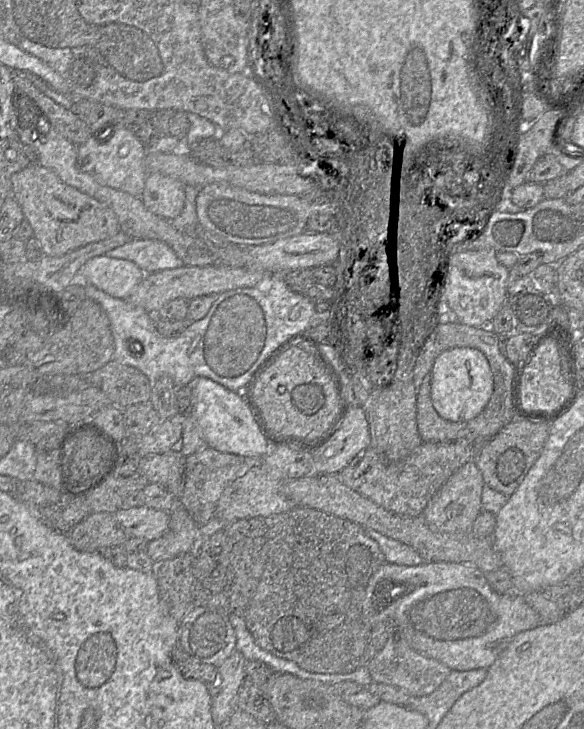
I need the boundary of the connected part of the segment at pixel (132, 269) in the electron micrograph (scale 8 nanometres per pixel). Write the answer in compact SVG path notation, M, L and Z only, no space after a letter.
M108 253L90 258L80 269L87 283L107 294L127 299L144 277L144 272L132 261Z

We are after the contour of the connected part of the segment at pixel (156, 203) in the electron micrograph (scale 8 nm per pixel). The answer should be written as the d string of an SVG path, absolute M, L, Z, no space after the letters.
M151 172L147 174L141 198L151 212L172 221L184 208L185 185L171 176Z

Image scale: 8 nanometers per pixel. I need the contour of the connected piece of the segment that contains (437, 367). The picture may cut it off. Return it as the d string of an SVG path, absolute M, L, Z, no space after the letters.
M455 347L438 355L431 370L431 399L437 413L452 422L477 417L489 403L494 390L493 373L483 352L471 347Z

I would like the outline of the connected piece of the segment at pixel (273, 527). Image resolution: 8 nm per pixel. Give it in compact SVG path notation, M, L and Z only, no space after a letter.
M296 507L290 511L265 517L268 528L268 557L259 585L245 611L245 621L256 643L271 654L295 662L302 669L314 673L344 674L362 666L364 651L370 640L372 625L362 613L362 601L370 577L385 561L379 544L372 539L364 527L335 515L309 507Z

